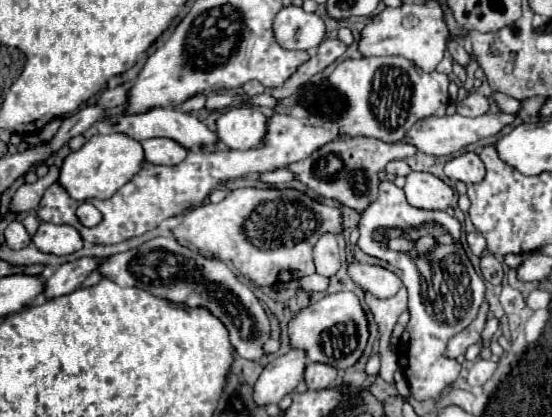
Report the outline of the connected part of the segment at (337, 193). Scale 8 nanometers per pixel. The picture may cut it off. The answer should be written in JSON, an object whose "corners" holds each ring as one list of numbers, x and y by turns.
{"corners":[[351,138,351,140,333,140,325,144,323,148,315,150,305,160,299,160,295,164,289,164,287,168,297,176,299,182,303,182,307,188,311,188,315,194,323,198,337,200,353,210,365,210,371,202,377,198,377,186,379,186,379,172,385,168,391,160,405,160,415,156,417,148,413,144,385,144,371,138]]}

